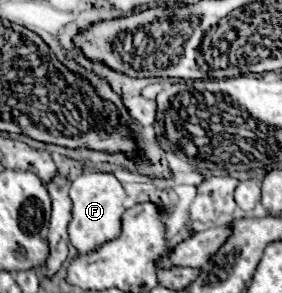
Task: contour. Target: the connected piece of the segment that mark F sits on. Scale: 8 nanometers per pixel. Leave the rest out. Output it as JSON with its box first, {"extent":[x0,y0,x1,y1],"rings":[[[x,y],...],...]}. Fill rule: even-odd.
{"extent":[68,172,126,254],"rings":[[[92,172],[82,174],[70,184],[70,198],[72,198],[72,222],[68,226],[70,244],[78,250],[78,254],[90,254],[98,250],[102,244],[120,236],[120,222],[124,214],[124,200],[126,192],[122,184],[108,172]]]}

